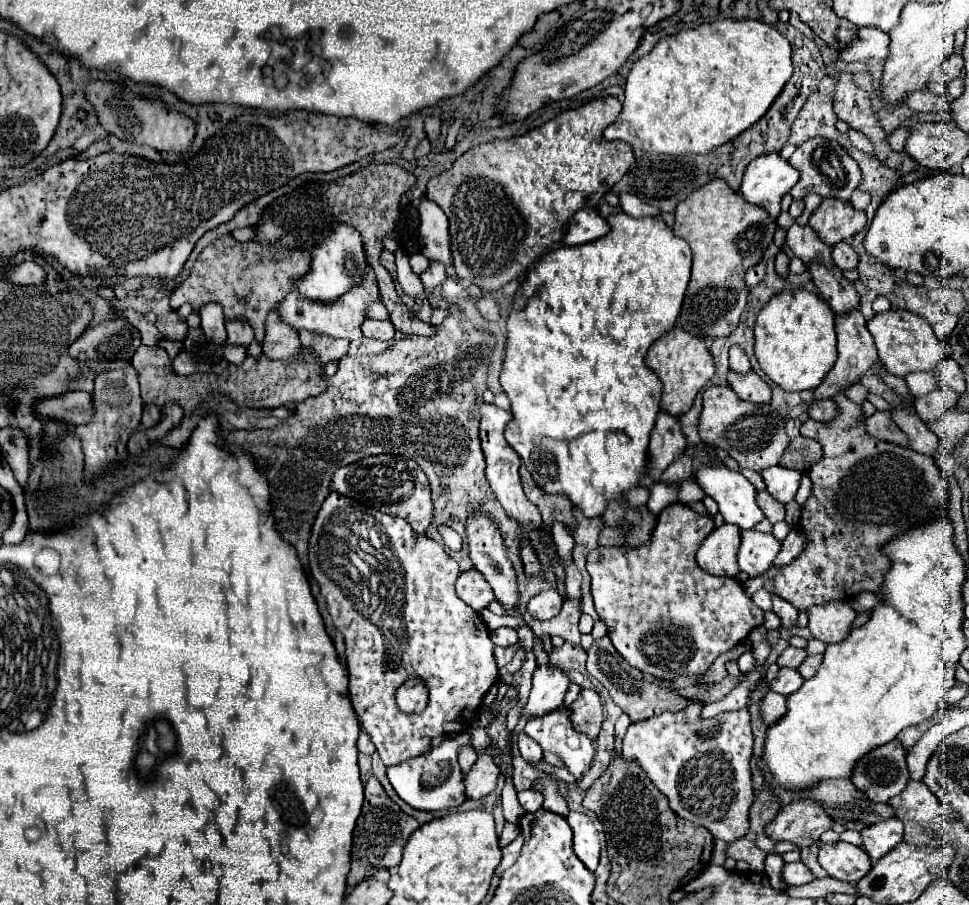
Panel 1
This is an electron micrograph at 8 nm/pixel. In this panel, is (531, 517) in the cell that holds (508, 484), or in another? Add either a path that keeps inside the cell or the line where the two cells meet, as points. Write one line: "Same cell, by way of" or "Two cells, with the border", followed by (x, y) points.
Same cell, by way of (520, 502)

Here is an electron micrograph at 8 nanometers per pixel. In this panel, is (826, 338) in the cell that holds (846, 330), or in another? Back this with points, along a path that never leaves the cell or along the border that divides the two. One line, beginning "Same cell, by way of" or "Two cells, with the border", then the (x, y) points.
Two cells, with the border (813, 390), (823, 381), (823, 378), (833, 368), (838, 358), (837, 333), (835, 330), (836, 314)

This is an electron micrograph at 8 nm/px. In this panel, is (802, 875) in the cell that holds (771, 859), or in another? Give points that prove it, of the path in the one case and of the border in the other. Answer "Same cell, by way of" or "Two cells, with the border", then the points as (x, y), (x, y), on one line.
Two cells, with the border (786, 864), (783, 866), (783, 869), (781, 870), (781, 876), (783, 876), (783, 882), (786, 882), (787, 886), (789, 886)

